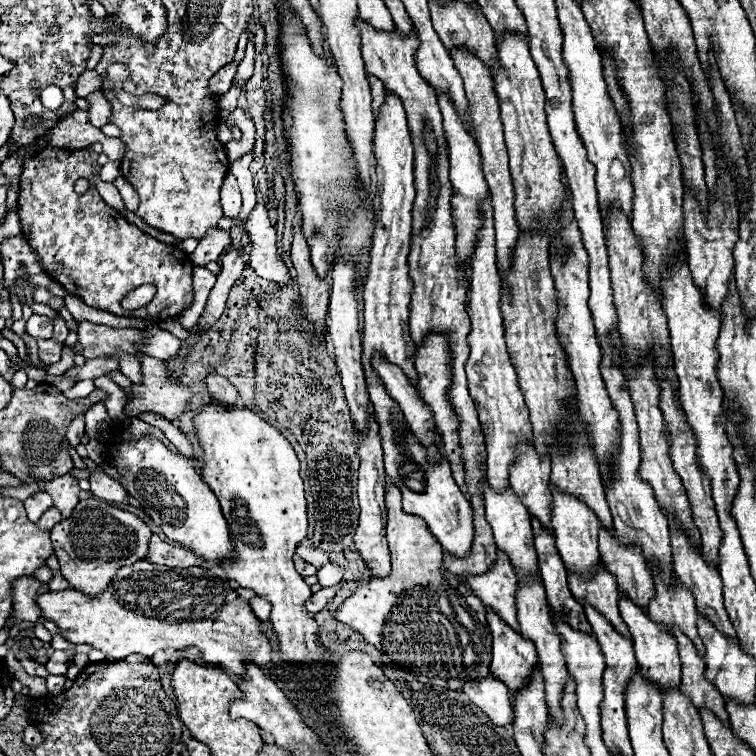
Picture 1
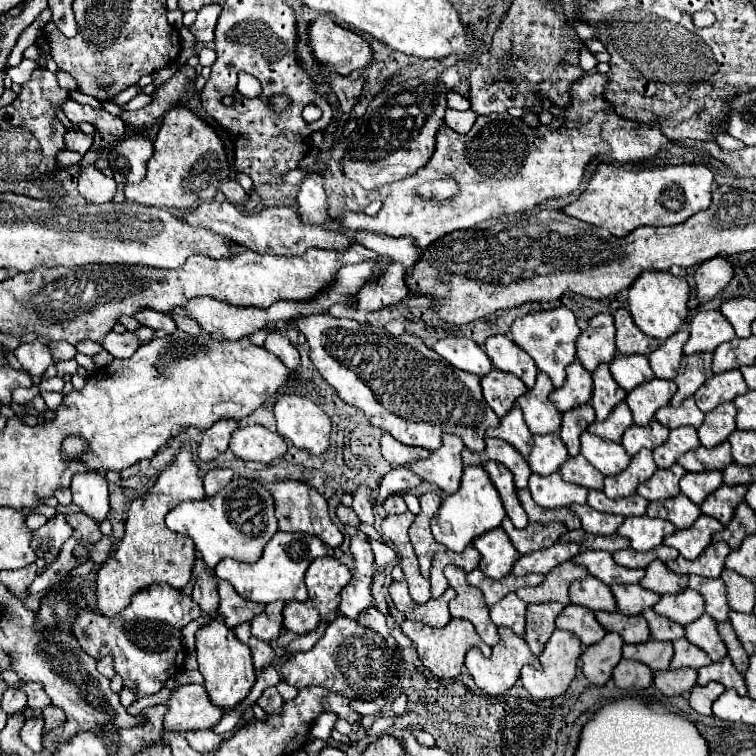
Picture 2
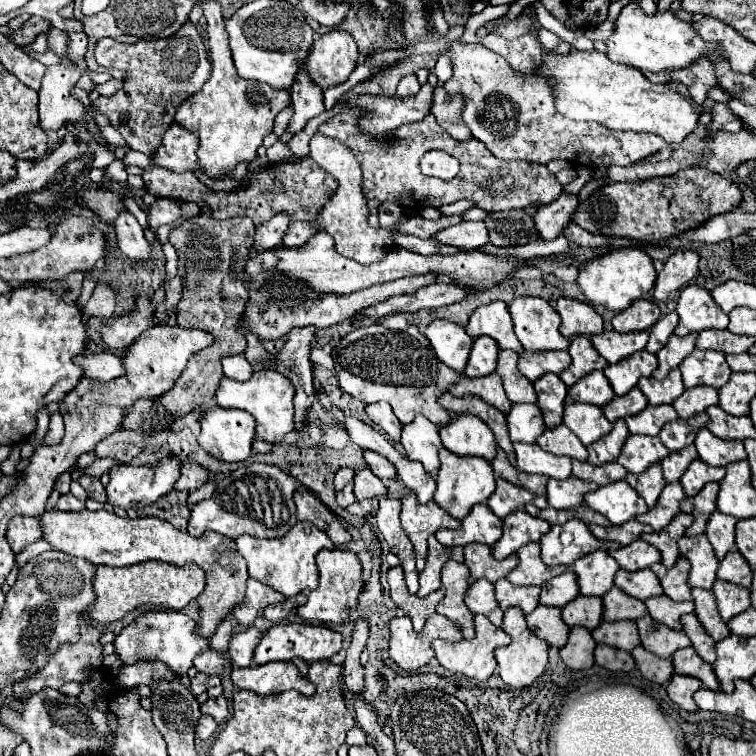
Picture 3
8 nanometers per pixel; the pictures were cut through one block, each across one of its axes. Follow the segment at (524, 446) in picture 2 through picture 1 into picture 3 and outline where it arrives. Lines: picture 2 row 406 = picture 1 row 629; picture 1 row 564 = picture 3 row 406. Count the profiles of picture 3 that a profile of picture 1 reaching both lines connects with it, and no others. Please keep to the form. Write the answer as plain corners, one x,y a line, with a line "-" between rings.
494,372
490,376
482,376
482,378
462,378
462,382
450,386
450,394
454,396
476,396
480,400
484,400
486,404
498,408
502,414
508,414
512,404
506,398
506,392
502,388
502,378

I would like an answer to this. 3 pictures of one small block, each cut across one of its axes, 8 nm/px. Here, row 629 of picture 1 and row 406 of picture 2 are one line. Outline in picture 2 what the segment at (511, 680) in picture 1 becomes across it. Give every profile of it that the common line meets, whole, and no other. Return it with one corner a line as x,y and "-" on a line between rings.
490,370
490,374
482,376
482,394
488,406
502,418
514,404
518,396
526,392
526,384
514,376
500,370

